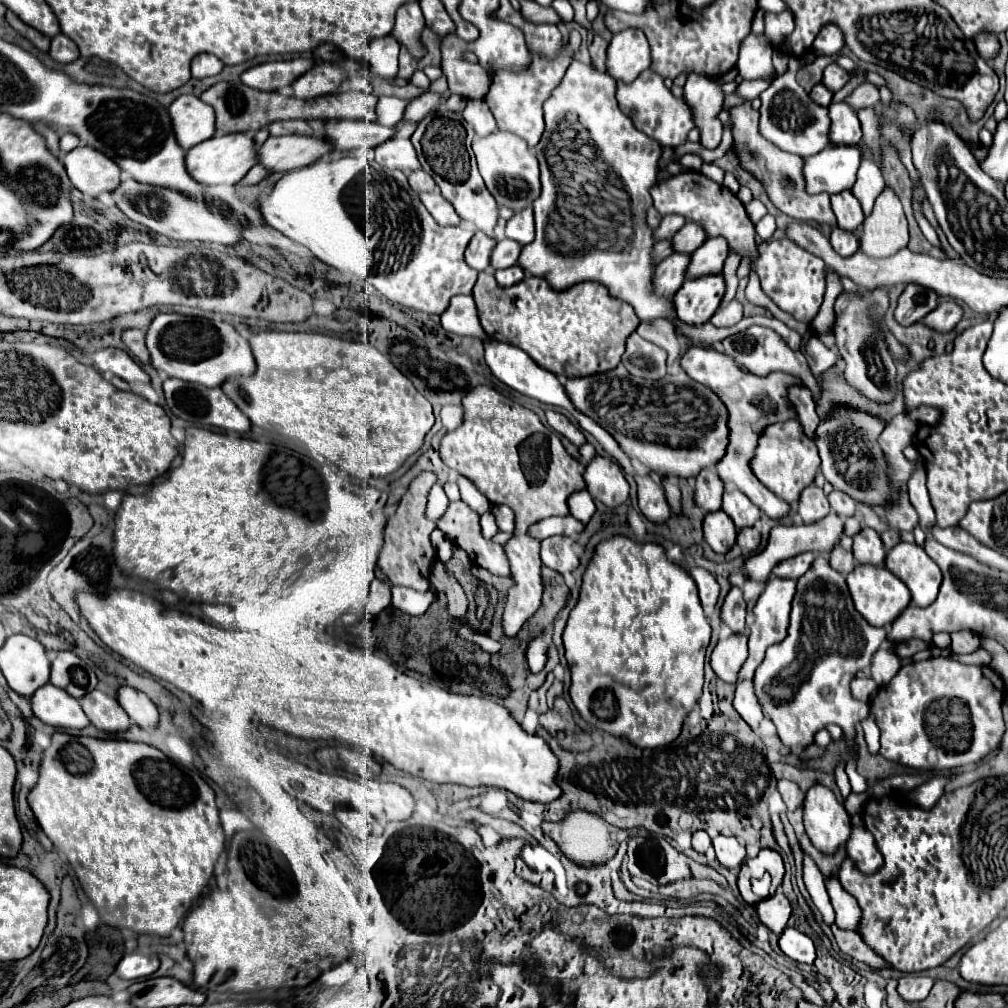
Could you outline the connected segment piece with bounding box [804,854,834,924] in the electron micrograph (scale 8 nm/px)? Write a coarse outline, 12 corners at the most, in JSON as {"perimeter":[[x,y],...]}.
{"perimeter":[[804,854],[804,884],[824,922],[834,924],[834,910],[824,876]]}

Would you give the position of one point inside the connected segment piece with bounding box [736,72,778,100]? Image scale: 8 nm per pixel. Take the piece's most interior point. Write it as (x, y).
(750, 89)

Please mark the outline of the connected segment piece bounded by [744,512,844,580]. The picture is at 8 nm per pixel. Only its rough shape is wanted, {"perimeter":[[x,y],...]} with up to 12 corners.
{"perimeter":[[828,514],[802,526],[778,524],[766,550],[746,560],[750,580],[802,552],[828,554],[844,520]]}

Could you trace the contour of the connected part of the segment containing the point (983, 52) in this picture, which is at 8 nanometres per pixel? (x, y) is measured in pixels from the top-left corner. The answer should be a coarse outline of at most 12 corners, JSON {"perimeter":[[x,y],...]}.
{"perimeter":[[994,34],[974,38],[984,60],[992,60],[1000,44]]}

